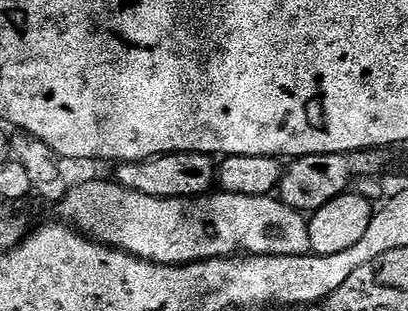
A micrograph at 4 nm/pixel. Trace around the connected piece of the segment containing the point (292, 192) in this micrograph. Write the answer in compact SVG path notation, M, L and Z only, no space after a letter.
M386 148L355 152L352 154L309 154L303 158L293 159L283 169L282 179L276 191L277 197L285 206L309 216L314 211L324 208L328 200L347 193L359 174L362 178L374 178L386 170L390 162L391 151Z

